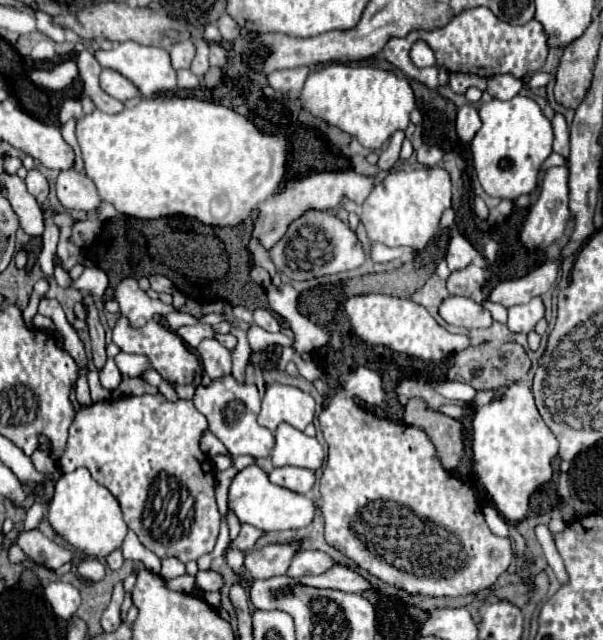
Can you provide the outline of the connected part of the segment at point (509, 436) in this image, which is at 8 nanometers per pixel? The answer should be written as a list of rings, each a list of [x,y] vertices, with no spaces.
[[[523,382],[511,384],[509,390],[503,394],[503,398],[501,396],[495,398],[491,390],[477,392],[475,406],[477,406],[477,410],[475,410],[475,418],[473,418],[473,460],[475,460],[473,470],[479,476],[479,480],[483,482],[487,494],[491,496],[491,500],[495,504],[495,508],[509,522],[519,522],[527,514],[529,496],[539,486],[543,486],[543,484],[547,484],[551,480],[551,474],[553,474],[551,460],[557,456],[559,442],[553,436],[553,432],[547,428],[543,418],[539,416],[539,410],[535,408],[533,392]]]

